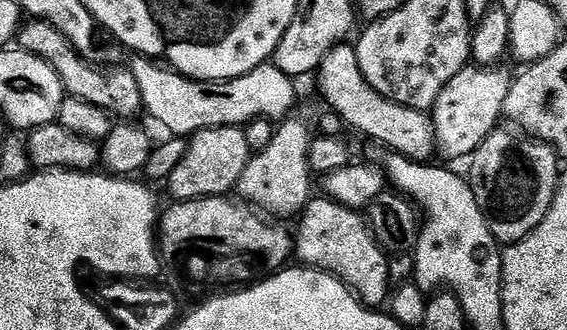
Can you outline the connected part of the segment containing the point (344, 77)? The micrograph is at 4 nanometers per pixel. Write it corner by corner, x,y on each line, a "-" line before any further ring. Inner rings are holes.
342,44
335,47
323,60
319,71
321,77
321,94
330,111
341,119
346,127
358,130
365,138
378,142
381,146
389,146
392,153
402,154
416,162
429,162
437,150
437,137
433,131
432,117
424,110
407,108
403,104
395,104
395,100
387,100
371,84
365,82
363,72
359,68
357,51
352,45

